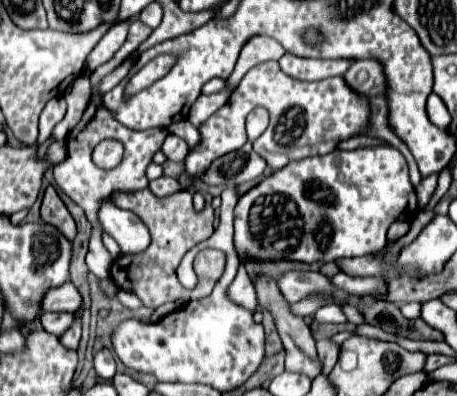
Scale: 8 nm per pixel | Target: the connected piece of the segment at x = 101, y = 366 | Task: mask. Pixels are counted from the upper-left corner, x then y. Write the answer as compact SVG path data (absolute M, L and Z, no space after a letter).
M100 350L94 356L94 370L102 380L112 380L112 376L116 374L116 364L110 350Z

